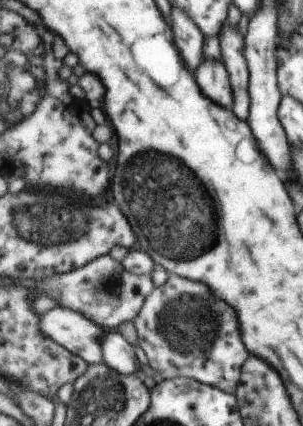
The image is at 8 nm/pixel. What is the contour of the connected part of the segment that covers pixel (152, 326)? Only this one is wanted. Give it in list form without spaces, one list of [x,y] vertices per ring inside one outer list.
[[[169,275],[168,281],[145,299],[133,322],[149,366],[164,380],[187,377],[235,394],[249,349],[243,344],[235,309],[215,297],[206,284]]]

